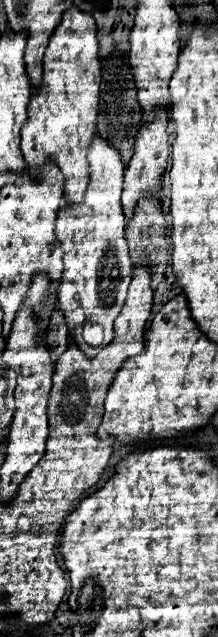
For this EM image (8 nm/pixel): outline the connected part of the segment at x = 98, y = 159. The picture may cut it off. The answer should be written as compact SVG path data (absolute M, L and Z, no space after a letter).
M100 136L94 138L88 152L90 182L82 204L66 206L58 212L56 240L64 252L64 274L58 286L58 308L62 310L70 338L76 346L84 346L80 326L88 320L100 322L106 330L106 344L114 340L114 320L122 310L128 286L132 282L132 260L124 238L126 218L122 216L120 194L124 168L120 154Z

